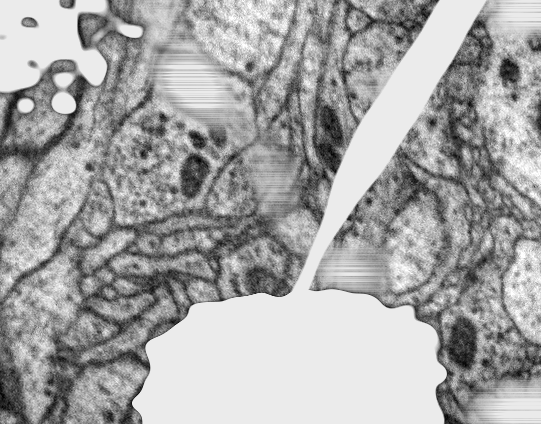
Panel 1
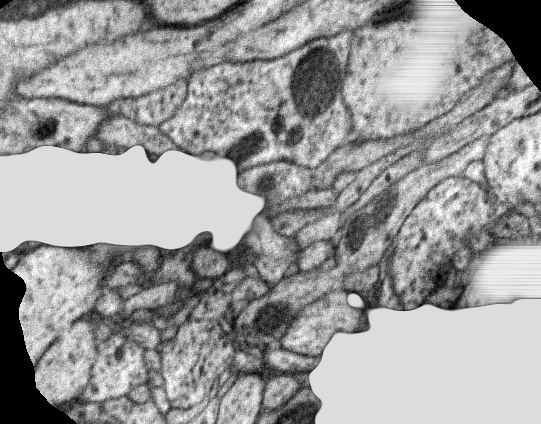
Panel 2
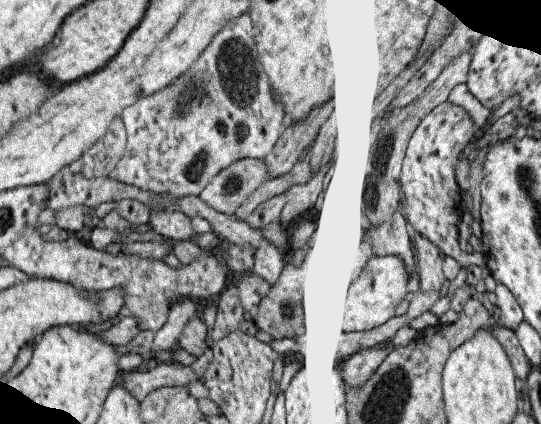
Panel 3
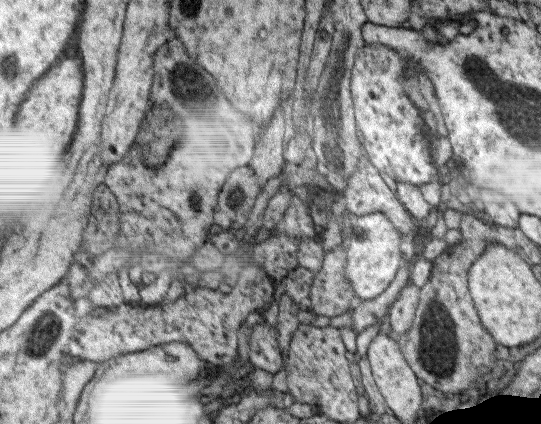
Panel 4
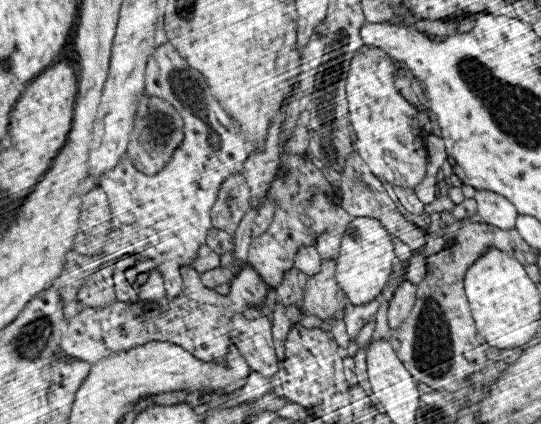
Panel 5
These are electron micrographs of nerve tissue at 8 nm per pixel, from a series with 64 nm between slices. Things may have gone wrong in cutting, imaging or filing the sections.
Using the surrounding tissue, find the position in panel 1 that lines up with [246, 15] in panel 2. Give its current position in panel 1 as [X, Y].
[87, 91]

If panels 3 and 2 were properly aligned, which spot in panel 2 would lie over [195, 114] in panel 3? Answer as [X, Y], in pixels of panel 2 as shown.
[255, 99]

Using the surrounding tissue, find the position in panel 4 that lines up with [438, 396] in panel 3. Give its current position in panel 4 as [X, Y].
[481, 315]

